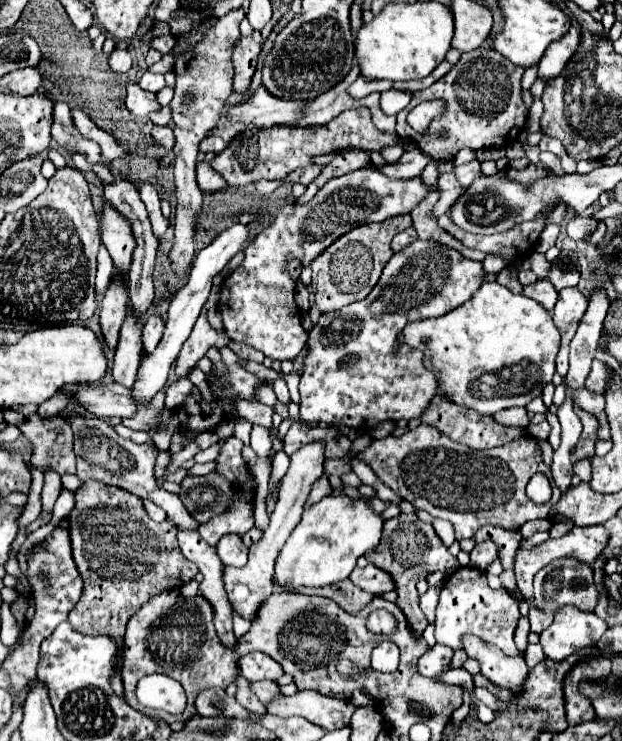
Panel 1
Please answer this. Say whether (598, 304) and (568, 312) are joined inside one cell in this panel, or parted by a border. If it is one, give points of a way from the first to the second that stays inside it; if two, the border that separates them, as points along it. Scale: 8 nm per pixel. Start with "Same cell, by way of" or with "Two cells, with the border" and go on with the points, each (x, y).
Two cells, with the border (566, 378), (569, 368), (569, 343), (575, 336), (579, 323), (585, 314), (588, 298)

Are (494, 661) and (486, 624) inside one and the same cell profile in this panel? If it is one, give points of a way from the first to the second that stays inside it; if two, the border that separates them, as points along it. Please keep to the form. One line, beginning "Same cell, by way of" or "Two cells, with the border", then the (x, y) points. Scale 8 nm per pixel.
Two cells, with the border (462, 649), (461, 637), (471, 634), (479, 637), (484, 642), (497, 646), (505, 655), (511, 657), (523, 655)

